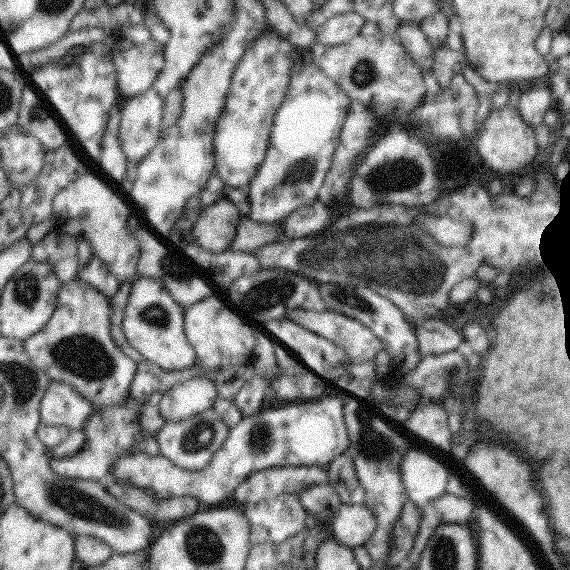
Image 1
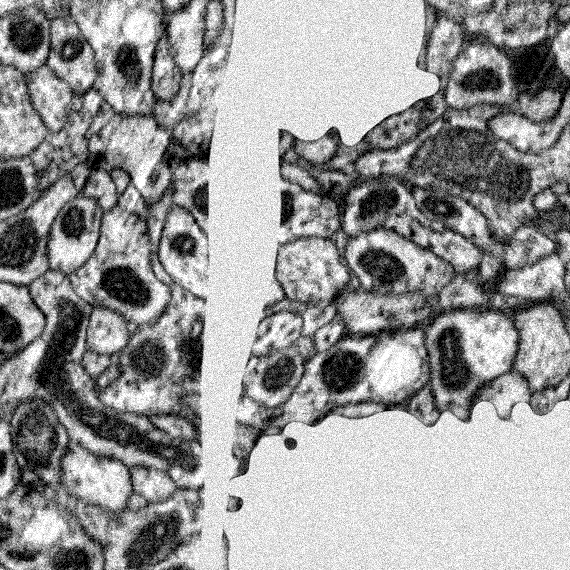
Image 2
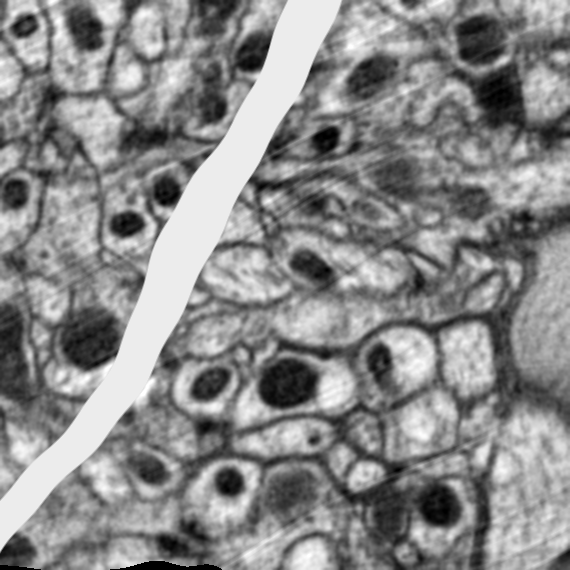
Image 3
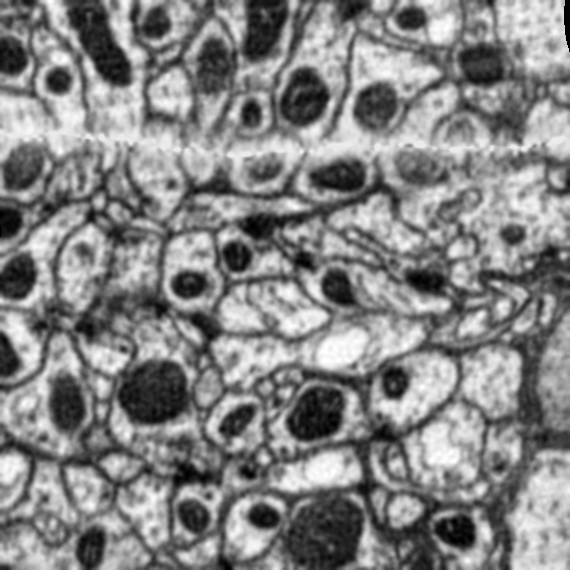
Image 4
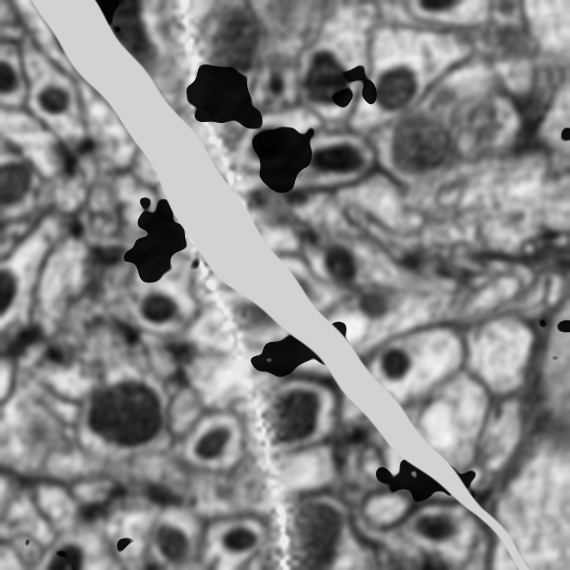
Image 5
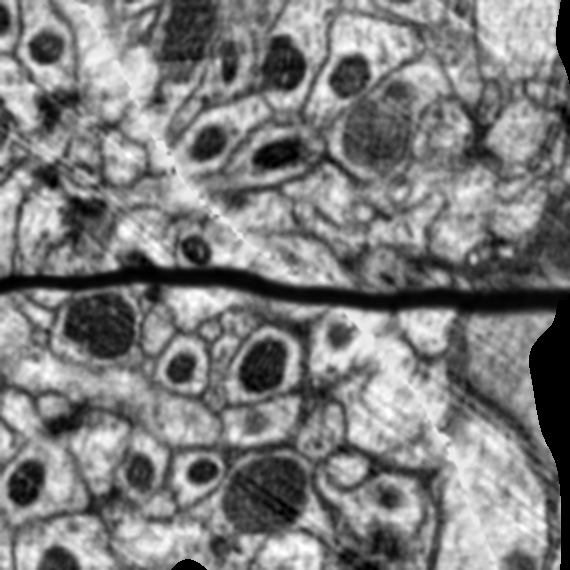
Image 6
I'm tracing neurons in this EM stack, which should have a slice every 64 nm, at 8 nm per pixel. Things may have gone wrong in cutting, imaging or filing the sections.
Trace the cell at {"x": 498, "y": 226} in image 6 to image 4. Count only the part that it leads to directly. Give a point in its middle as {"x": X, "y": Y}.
{"x": 520, "y": 216}

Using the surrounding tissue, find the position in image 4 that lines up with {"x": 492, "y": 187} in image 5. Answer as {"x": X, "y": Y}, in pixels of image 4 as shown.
{"x": 493, "y": 203}

